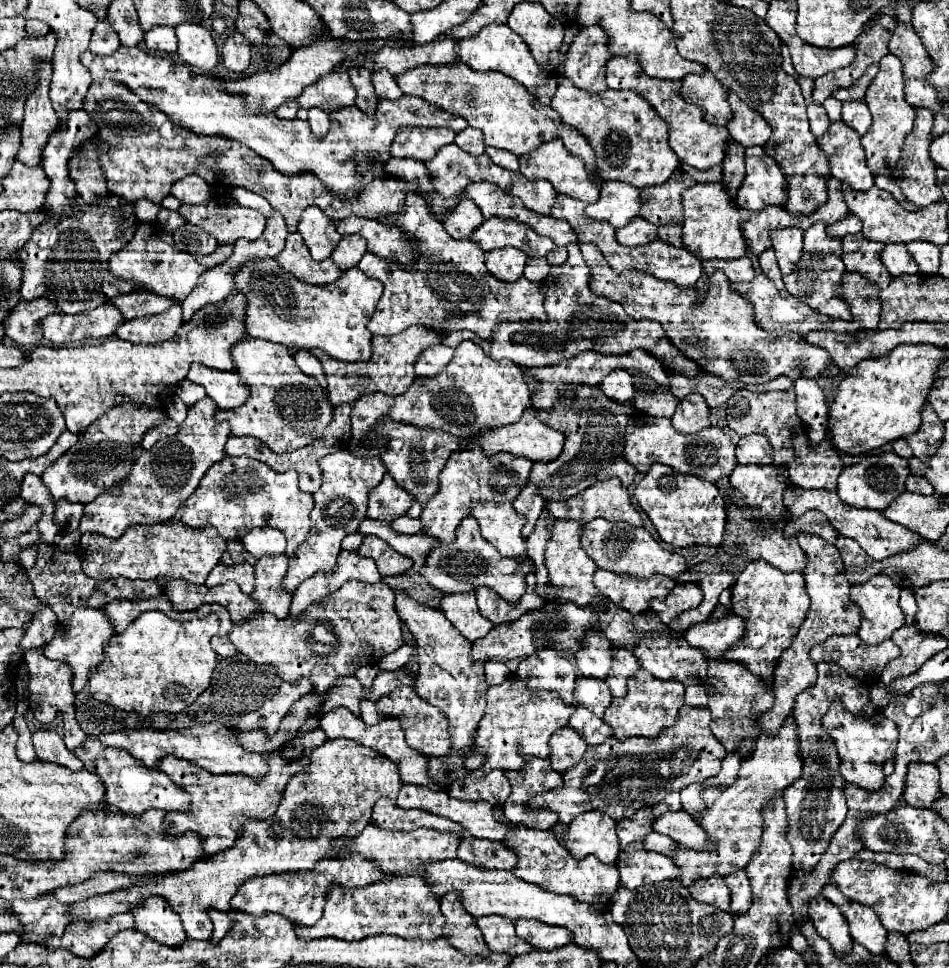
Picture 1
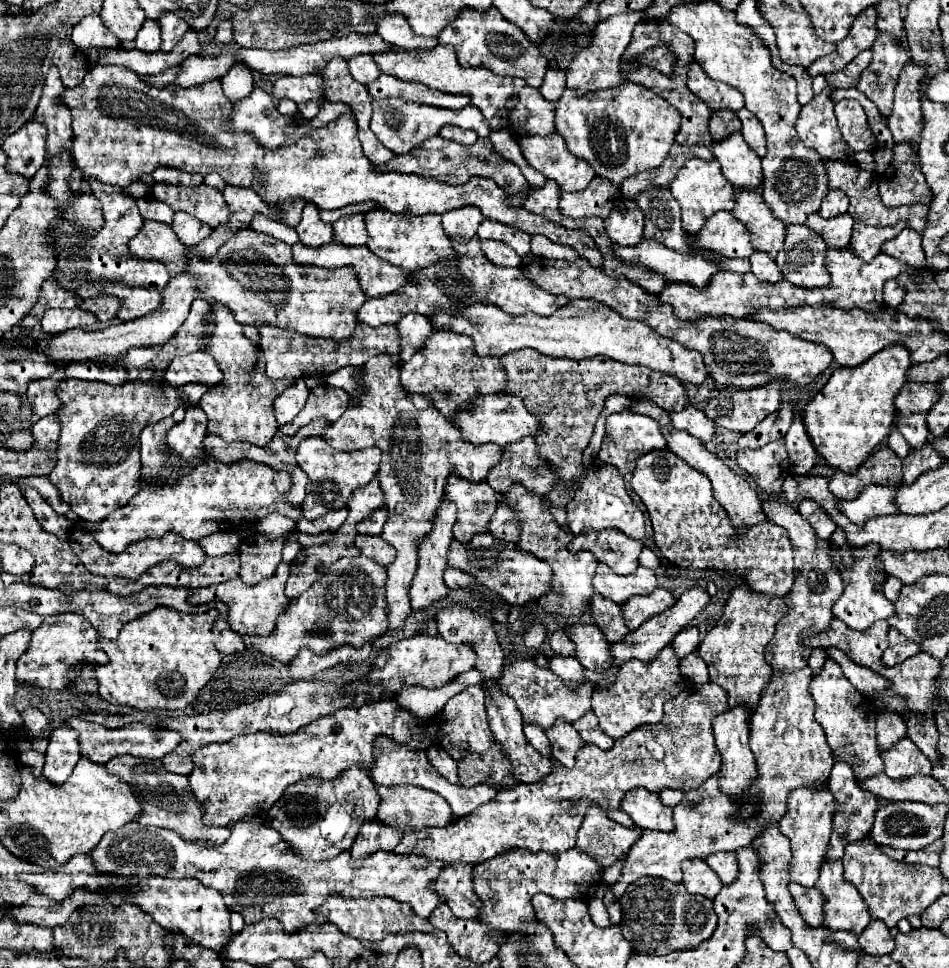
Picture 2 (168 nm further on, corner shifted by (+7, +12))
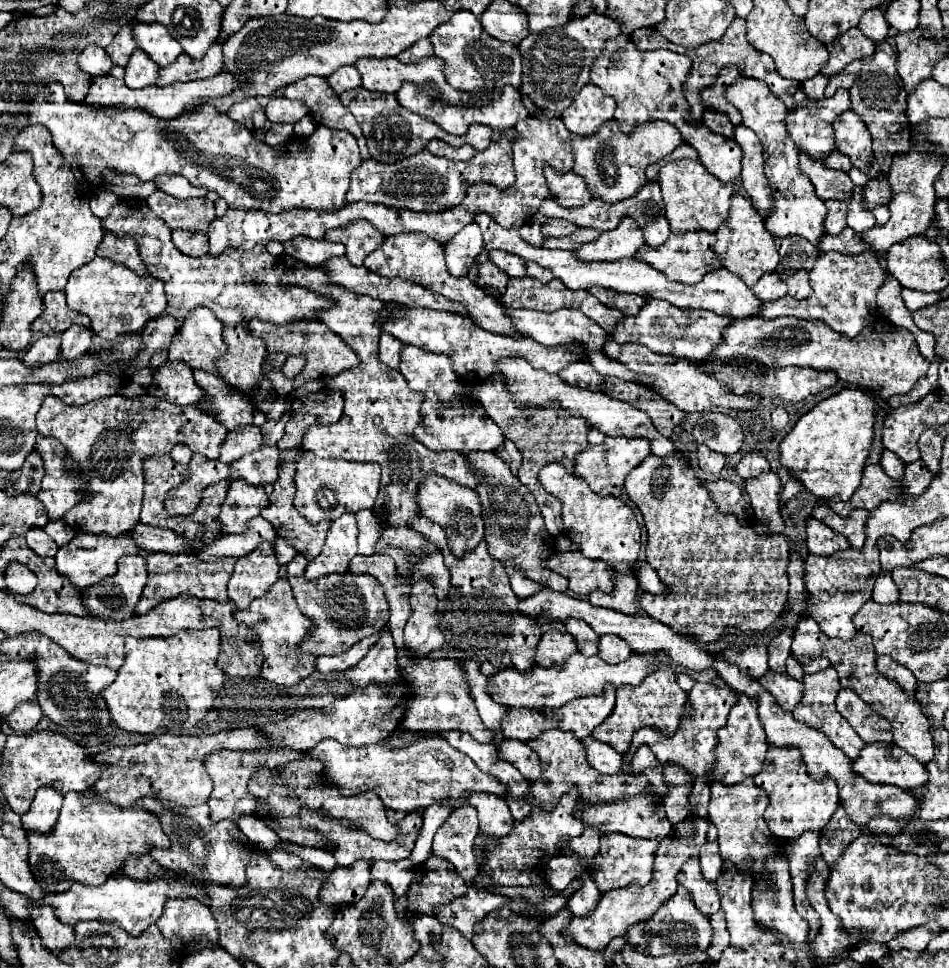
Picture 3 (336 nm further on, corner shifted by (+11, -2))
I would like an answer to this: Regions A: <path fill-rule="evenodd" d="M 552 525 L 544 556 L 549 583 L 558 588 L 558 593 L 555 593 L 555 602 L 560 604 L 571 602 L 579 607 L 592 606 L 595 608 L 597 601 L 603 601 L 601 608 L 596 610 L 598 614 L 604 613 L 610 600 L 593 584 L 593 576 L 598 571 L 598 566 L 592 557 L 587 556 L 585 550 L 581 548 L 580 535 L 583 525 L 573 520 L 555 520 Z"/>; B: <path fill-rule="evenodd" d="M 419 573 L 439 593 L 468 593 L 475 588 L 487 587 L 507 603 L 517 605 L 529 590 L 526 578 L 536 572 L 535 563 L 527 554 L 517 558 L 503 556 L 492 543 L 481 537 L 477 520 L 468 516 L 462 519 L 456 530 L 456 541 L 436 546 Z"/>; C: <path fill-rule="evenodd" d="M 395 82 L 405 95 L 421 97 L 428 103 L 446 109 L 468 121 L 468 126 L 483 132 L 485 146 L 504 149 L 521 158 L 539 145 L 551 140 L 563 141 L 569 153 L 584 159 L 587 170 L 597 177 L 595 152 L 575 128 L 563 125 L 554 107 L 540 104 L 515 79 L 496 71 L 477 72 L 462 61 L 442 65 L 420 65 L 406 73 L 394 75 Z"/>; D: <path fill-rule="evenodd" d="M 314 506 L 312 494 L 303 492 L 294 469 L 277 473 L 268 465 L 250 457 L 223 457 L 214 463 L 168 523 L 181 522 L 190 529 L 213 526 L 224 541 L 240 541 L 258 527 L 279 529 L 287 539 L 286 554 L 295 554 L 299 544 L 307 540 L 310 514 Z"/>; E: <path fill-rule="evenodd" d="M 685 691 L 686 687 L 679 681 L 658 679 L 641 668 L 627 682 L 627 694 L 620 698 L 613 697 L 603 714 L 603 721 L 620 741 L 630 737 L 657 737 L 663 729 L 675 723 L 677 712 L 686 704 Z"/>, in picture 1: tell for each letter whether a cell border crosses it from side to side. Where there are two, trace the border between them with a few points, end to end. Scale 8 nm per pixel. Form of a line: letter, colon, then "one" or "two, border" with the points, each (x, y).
A: one
B: one
C: one
D: one
E: one

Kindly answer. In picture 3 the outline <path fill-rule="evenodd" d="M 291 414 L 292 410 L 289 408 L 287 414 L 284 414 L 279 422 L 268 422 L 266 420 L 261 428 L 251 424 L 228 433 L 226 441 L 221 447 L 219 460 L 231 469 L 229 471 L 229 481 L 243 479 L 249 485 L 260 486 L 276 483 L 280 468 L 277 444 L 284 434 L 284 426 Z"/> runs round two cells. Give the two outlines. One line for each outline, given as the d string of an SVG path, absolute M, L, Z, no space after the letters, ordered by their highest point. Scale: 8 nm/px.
M291 408L279 422L266 422L260 428L262 434L261 449L241 456L229 466L229 481L243 479L249 485L274 484L278 480L280 464L278 463L278 442L284 434L284 426L292 414Z
M254 424L239 427L235 431L230 431L224 441L220 451L220 462L230 466L232 462L261 449L262 434L260 428Z

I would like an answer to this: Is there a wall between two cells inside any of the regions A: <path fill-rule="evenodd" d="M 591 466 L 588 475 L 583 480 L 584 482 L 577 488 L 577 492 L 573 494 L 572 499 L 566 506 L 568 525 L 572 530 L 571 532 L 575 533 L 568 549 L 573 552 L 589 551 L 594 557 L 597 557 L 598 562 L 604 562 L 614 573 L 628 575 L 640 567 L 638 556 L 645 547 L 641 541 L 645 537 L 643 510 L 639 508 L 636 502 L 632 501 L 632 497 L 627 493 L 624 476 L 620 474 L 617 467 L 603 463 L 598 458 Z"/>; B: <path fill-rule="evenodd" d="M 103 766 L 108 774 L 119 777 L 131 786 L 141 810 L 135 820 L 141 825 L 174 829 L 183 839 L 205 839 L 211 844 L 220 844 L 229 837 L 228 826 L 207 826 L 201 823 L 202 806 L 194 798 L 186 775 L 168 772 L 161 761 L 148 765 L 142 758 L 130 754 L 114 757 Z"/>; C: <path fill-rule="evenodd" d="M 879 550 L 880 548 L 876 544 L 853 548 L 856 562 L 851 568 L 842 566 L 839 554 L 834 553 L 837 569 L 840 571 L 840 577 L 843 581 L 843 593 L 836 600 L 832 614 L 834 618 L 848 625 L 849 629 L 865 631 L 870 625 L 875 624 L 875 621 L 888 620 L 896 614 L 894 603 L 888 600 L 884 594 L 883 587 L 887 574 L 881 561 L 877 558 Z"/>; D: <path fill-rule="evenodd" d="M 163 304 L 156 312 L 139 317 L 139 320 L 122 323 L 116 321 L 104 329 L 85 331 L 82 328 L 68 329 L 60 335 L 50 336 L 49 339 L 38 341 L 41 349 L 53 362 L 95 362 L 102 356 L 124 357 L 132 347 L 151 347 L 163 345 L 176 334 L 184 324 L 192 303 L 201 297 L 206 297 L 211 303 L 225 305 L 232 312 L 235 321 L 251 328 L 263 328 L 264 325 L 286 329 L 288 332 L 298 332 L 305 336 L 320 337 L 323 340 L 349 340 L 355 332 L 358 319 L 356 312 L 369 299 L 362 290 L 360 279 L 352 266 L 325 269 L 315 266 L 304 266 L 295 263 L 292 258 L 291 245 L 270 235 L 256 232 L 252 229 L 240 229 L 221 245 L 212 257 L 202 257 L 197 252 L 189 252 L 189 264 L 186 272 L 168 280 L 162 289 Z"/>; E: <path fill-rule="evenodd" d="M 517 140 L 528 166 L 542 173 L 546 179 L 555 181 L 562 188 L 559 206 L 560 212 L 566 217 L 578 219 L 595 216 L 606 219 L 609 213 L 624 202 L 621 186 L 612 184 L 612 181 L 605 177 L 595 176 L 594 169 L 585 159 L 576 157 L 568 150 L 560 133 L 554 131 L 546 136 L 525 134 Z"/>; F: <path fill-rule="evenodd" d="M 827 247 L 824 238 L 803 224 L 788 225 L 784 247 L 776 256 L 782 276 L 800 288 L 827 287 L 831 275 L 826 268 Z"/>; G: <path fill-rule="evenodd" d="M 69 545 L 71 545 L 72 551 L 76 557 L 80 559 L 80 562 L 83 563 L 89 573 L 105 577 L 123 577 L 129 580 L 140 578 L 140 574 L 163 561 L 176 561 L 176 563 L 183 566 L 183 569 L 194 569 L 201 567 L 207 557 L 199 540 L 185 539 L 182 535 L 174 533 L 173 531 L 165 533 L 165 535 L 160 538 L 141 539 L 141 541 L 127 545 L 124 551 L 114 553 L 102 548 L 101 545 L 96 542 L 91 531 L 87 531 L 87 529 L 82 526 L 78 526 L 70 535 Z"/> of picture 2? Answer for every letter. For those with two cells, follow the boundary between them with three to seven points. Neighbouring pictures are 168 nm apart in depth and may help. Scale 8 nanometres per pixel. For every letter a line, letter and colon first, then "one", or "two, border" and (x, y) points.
A: two, border (575, 535), (590, 527), (597, 529), (617, 528), (629, 536), (640, 540)
B: one
C: one
D: two, border (186, 272), (190, 272), (196, 278), (196, 285), (204, 296)
E: two, border (595, 176), (582, 190), (563, 192)
F: one
G: one

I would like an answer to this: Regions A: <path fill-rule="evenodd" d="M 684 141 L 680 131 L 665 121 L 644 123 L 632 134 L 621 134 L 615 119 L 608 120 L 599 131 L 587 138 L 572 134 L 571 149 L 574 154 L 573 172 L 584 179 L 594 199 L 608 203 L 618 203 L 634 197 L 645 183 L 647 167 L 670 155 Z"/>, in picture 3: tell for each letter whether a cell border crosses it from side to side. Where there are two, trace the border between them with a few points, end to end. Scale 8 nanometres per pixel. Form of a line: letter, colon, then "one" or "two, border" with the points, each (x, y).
A: one

